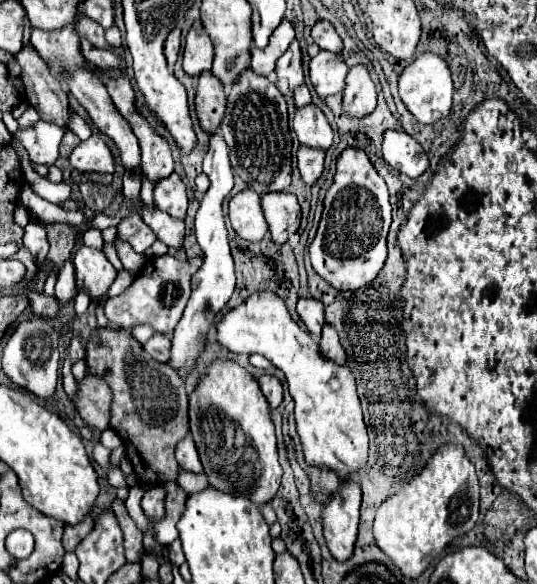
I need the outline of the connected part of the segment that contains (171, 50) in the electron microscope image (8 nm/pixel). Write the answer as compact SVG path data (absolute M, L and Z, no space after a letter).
M176 26L170 34L168 34L168 38L166 38L166 42L164 42L164 56L166 56L166 60L168 60L168 68L172 70L174 68L174 64L176 64L180 51L180 28Z

